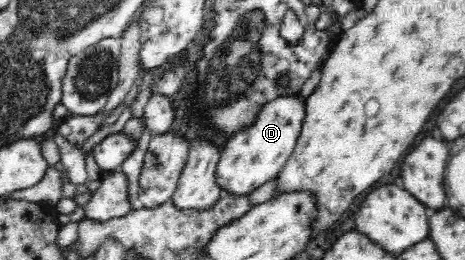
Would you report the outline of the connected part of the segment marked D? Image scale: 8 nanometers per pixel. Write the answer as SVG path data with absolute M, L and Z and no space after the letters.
M299 91L265 102L253 122L224 140L217 174L217 181L223 190L232 194L247 194L278 176L294 151L305 120L306 100L303 101Z

